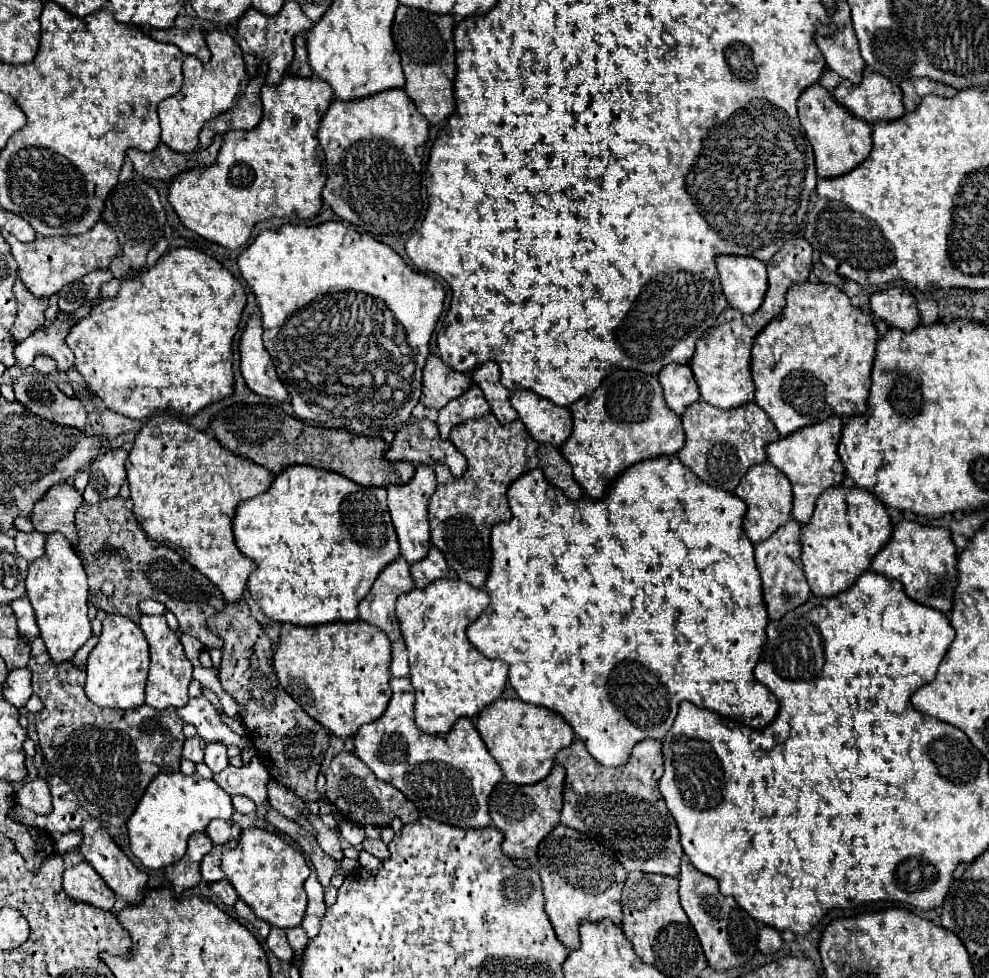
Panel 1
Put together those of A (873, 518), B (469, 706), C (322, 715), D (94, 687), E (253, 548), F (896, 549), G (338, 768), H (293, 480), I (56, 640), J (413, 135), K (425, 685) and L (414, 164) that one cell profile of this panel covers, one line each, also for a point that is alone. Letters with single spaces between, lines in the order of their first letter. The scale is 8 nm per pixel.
A
B K
C
D
E H
F
G
I
J L

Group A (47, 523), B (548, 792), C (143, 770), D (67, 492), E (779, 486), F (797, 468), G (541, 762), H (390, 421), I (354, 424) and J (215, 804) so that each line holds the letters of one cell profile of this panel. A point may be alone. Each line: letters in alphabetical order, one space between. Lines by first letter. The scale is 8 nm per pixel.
A D
B
C
E
F
G
H I
J

